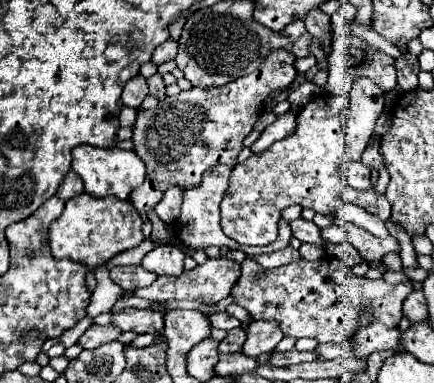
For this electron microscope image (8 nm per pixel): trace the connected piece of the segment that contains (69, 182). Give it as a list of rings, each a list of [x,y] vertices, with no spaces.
[[[69,170],[69,172],[65,174],[59,190],[57,190],[57,198],[69,200],[69,198],[73,198],[73,196],[77,196],[77,194],[81,194],[81,192],[83,192],[83,182],[81,182],[81,178],[79,178],[73,170]]]

